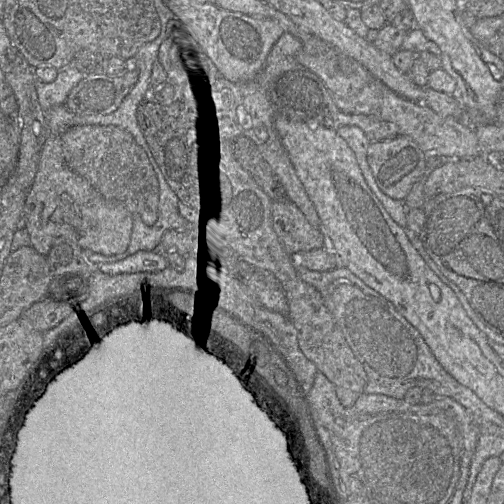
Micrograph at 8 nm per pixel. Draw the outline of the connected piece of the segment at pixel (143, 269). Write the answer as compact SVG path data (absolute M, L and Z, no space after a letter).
M139 251L124 260L94 266L103 273L117 275L123 273L155 273L169 267L169 263L162 253Z

